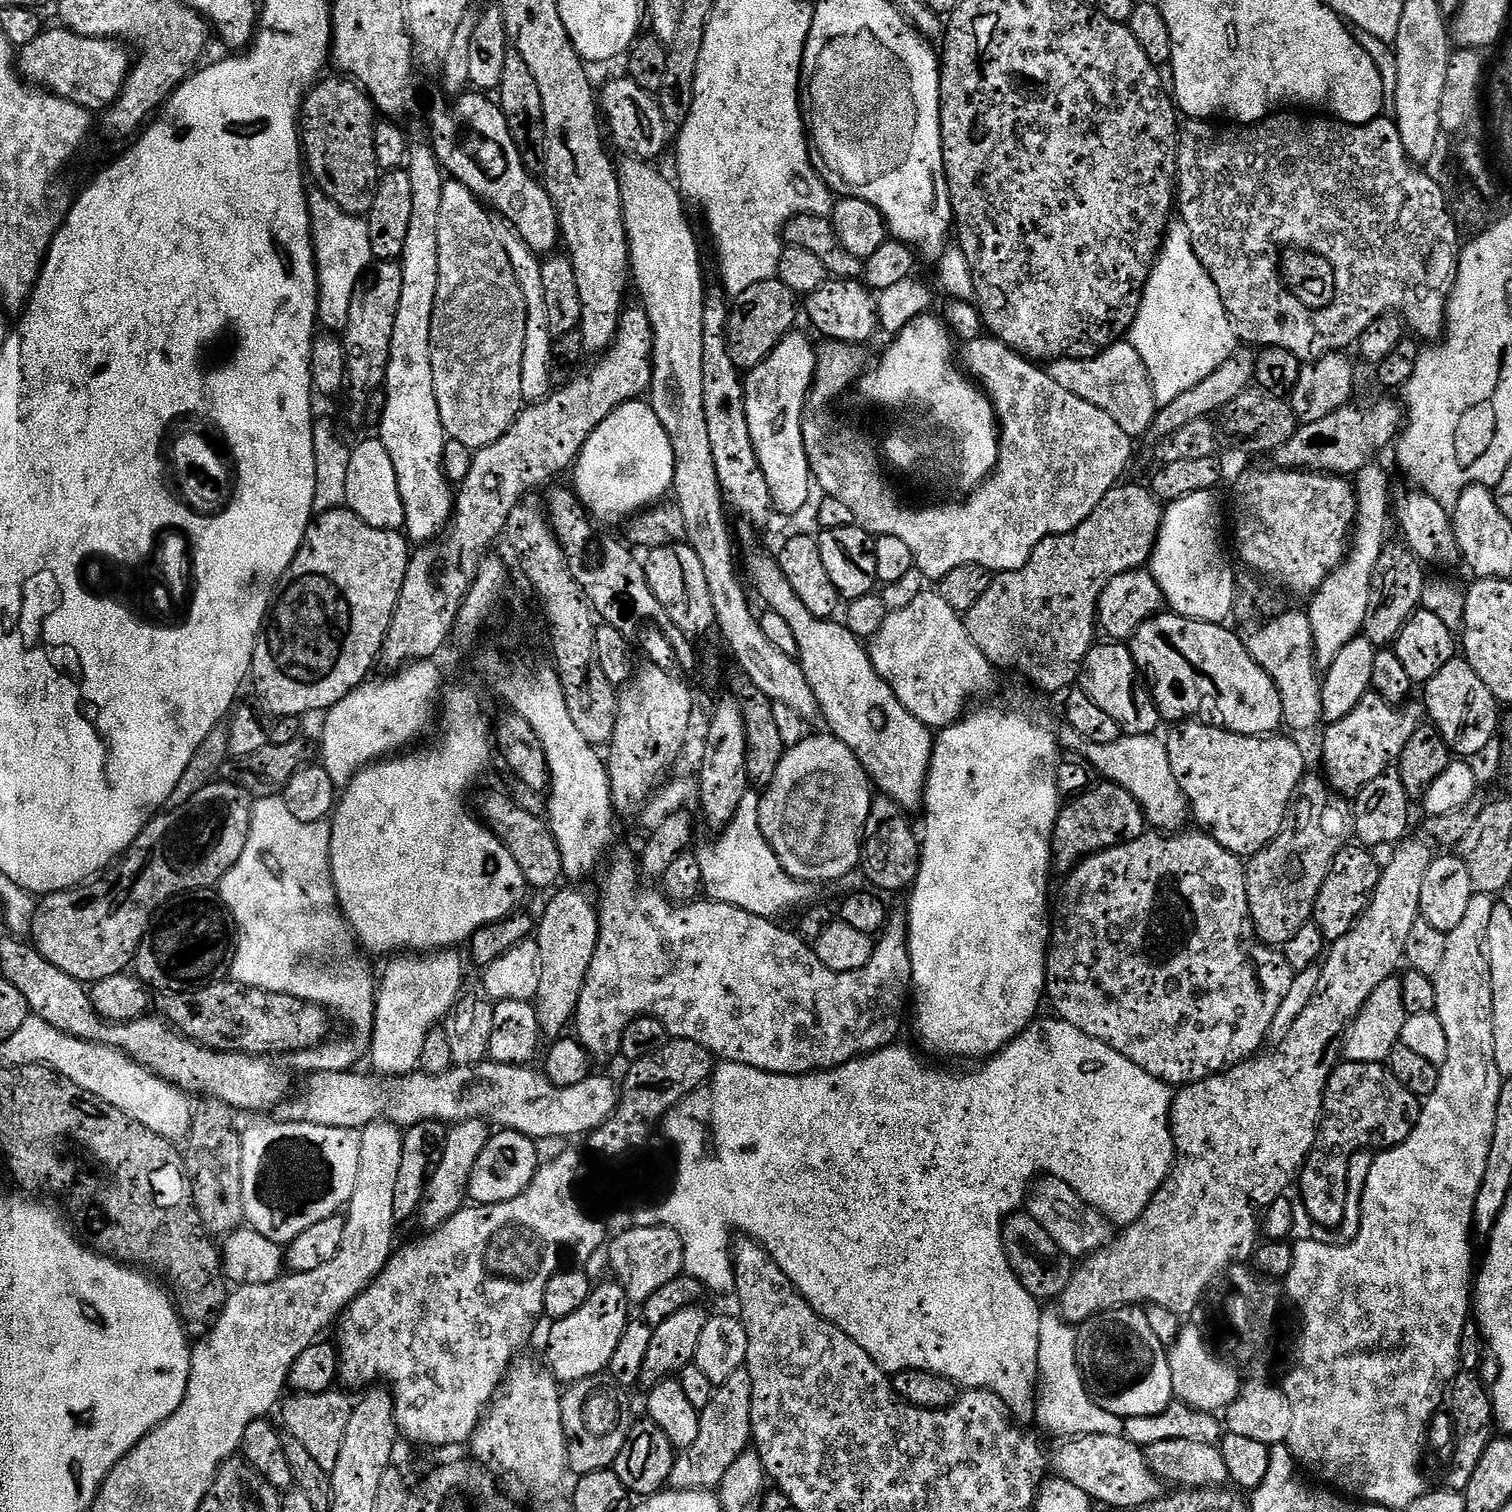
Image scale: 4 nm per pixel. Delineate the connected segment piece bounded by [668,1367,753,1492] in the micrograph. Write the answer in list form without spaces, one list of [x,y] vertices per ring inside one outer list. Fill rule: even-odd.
[[[742,1367],[715,1389],[712,1401],[701,1411],[698,1442],[686,1455],[677,1455],[668,1484],[681,1492],[719,1489],[726,1470],[749,1451],[752,1443],[752,1376],[747,1367]]]

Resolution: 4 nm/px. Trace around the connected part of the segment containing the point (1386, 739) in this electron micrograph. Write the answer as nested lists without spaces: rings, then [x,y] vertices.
[[[1369,690],[1346,718],[1325,727],[1323,775],[1331,791],[1333,788],[1334,791],[1341,792],[1336,793],[1341,797],[1355,797],[1356,793],[1374,782],[1378,774],[1399,761],[1406,742],[1410,742],[1410,734],[1414,734],[1418,726],[1417,721],[1412,721],[1404,714],[1388,705],[1377,692]]]

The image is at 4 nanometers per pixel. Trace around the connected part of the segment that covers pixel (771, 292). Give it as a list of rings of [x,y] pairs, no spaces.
[[[779,278],[758,282],[758,286],[750,286],[750,290],[735,297],[730,304],[726,329],[734,366],[741,370],[758,367],[780,345],[780,341],[797,327],[796,308],[798,312],[797,293],[792,292],[790,286],[783,284]]]

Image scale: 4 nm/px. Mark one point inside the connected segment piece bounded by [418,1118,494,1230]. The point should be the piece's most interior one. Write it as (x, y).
(444, 1195)

